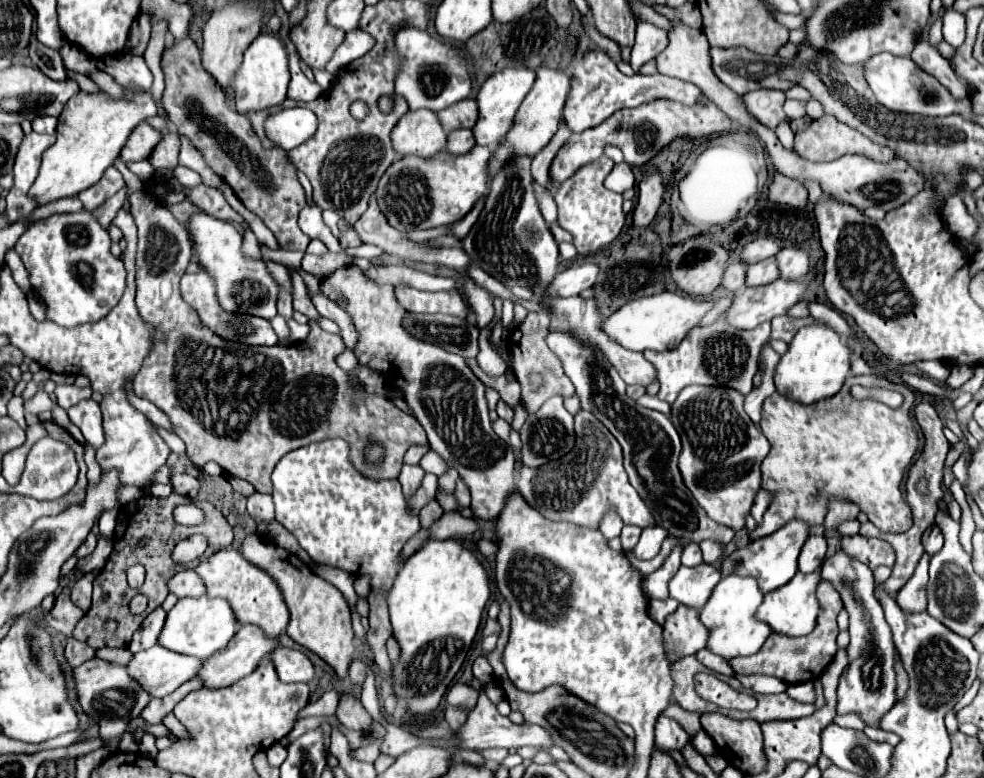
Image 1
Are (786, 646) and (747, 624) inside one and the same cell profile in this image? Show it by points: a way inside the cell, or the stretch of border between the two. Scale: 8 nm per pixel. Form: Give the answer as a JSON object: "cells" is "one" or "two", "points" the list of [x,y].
{"cells":"two","points":[[727,660],[735,657],[757,654],[761,650],[761,647],[764,647],[765,641],[774,632]]}

